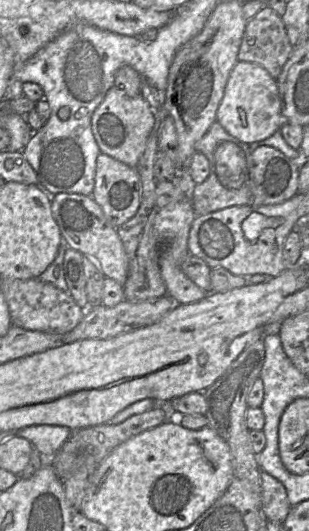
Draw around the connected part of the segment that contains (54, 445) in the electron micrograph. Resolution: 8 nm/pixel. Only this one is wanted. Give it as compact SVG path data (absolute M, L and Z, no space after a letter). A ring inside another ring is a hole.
M30 425L16 431L16 435L31 442L33 447L43 456L54 455L71 434L65 426Z

